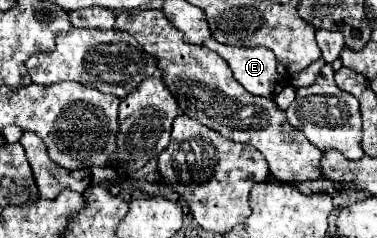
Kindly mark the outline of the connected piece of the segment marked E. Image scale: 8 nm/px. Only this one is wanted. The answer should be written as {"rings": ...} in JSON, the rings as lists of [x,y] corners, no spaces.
{"rings":[[[212,37],[204,41],[204,47],[218,53],[230,65],[234,79],[246,91],[274,99],[284,89],[284,81],[280,81],[276,71],[276,57],[270,53],[270,49],[222,45]]]}

